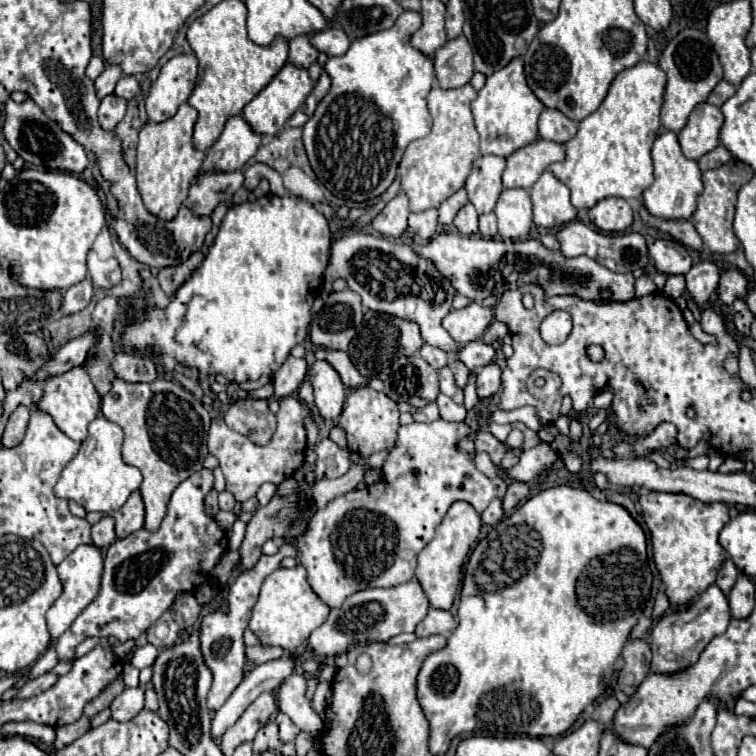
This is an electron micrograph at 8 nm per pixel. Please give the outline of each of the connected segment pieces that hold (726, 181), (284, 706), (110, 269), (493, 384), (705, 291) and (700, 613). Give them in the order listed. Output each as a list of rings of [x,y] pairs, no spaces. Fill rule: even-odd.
[[[732,159],[730,163],[722,165],[720,169],[712,169],[712,171],[702,173],[704,193],[698,197],[698,209],[692,217],[692,223],[694,223],[696,231],[700,233],[708,251],[718,253],[718,255],[726,255],[726,253],[732,253],[738,249],[738,237],[734,235],[734,229],[732,229],[736,195],[738,195],[738,189],[744,183],[748,183],[752,177],[754,177],[754,171],[738,159]]]
[[[298,673],[288,677],[288,683],[282,683],[278,691],[278,707],[286,713],[300,731],[310,733],[312,737],[320,735],[324,721],[312,709],[310,699],[306,699],[306,679]]]
[[[94,251],[88,255],[88,277],[94,289],[110,289],[120,283],[120,267],[116,259],[102,261]]]
[[[490,363],[490,367],[484,367],[478,373],[476,395],[478,399],[490,399],[496,393],[500,393],[500,367],[498,363]]]
[[[702,261],[686,273],[686,289],[698,305],[710,301],[720,281],[720,267],[712,261]]]
[[[716,585],[708,587],[702,595],[698,595],[690,607],[664,615],[652,629],[650,673],[678,673],[678,671],[692,667],[698,661],[704,647],[714,637],[718,637],[726,631],[730,619],[732,617],[730,617],[728,597]]]

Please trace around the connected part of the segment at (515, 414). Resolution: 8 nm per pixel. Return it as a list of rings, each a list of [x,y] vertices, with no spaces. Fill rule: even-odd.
[[[520,407],[520,409],[512,409],[512,411],[496,409],[492,415],[489,415],[489,420],[495,423],[522,423],[532,431],[538,431],[542,427],[534,407]]]

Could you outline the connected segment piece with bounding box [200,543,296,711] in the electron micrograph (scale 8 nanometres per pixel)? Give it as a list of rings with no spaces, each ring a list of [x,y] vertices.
[[[284,543],[284,545],[280,545],[280,551],[276,555],[272,555],[272,557],[262,555],[262,559],[250,571],[244,571],[232,583],[232,587],[228,591],[228,613],[212,611],[212,613],[202,617],[202,623],[200,623],[200,651],[204,655],[206,667],[212,671],[212,677],[214,677],[214,683],[210,687],[210,693],[208,693],[208,709],[210,711],[218,711],[224,705],[224,701],[232,695],[232,691],[242,681],[242,671],[244,671],[242,667],[246,663],[242,633],[248,627],[248,621],[250,621],[250,615],[252,615],[252,607],[254,607],[256,599],[258,599],[258,591],[260,591],[262,581],[270,573],[280,569],[280,561],[284,557],[296,557],[296,547]]]

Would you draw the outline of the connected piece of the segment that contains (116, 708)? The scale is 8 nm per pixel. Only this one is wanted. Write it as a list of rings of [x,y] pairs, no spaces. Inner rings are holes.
[[[134,687],[134,689],[124,689],[118,699],[110,705],[112,709],[112,719],[116,721],[130,721],[138,711],[144,709],[144,689]]]

